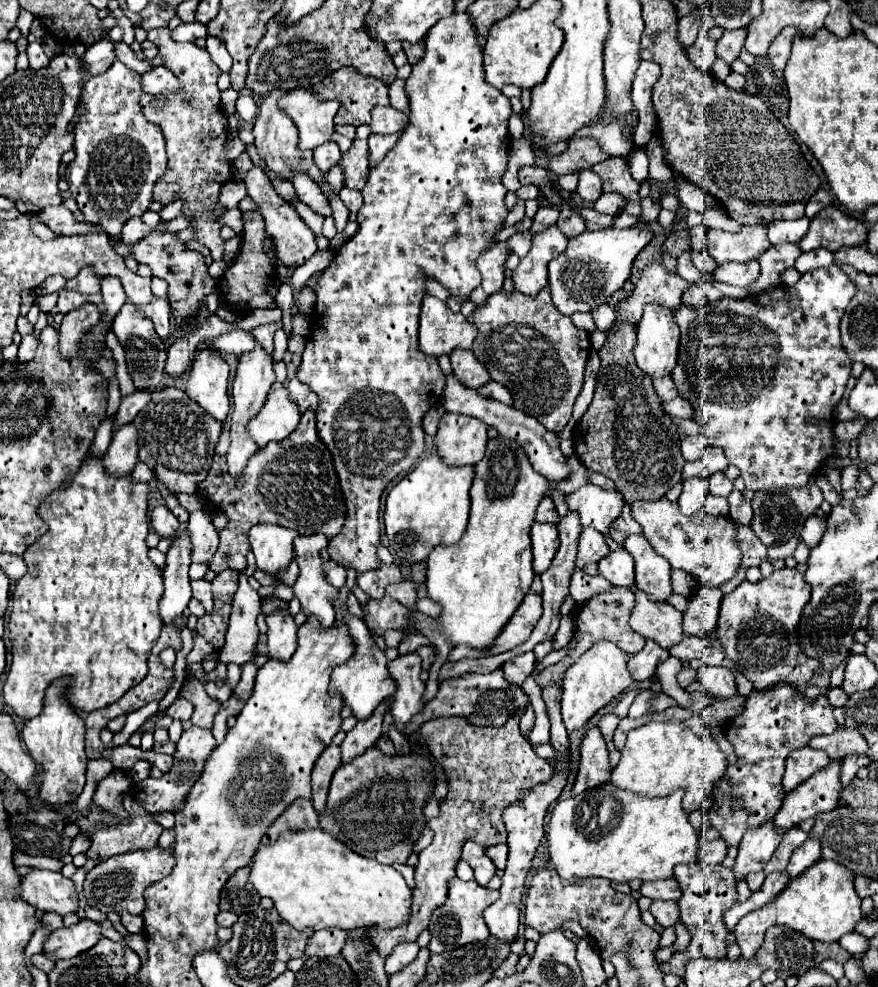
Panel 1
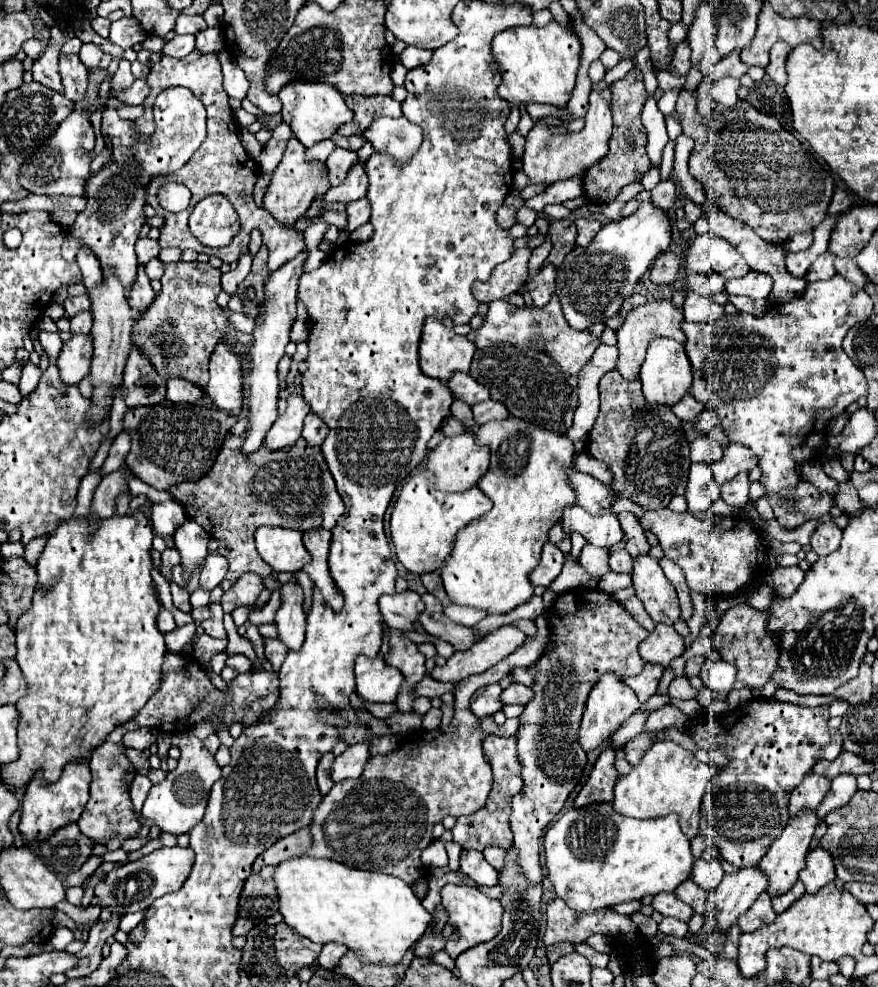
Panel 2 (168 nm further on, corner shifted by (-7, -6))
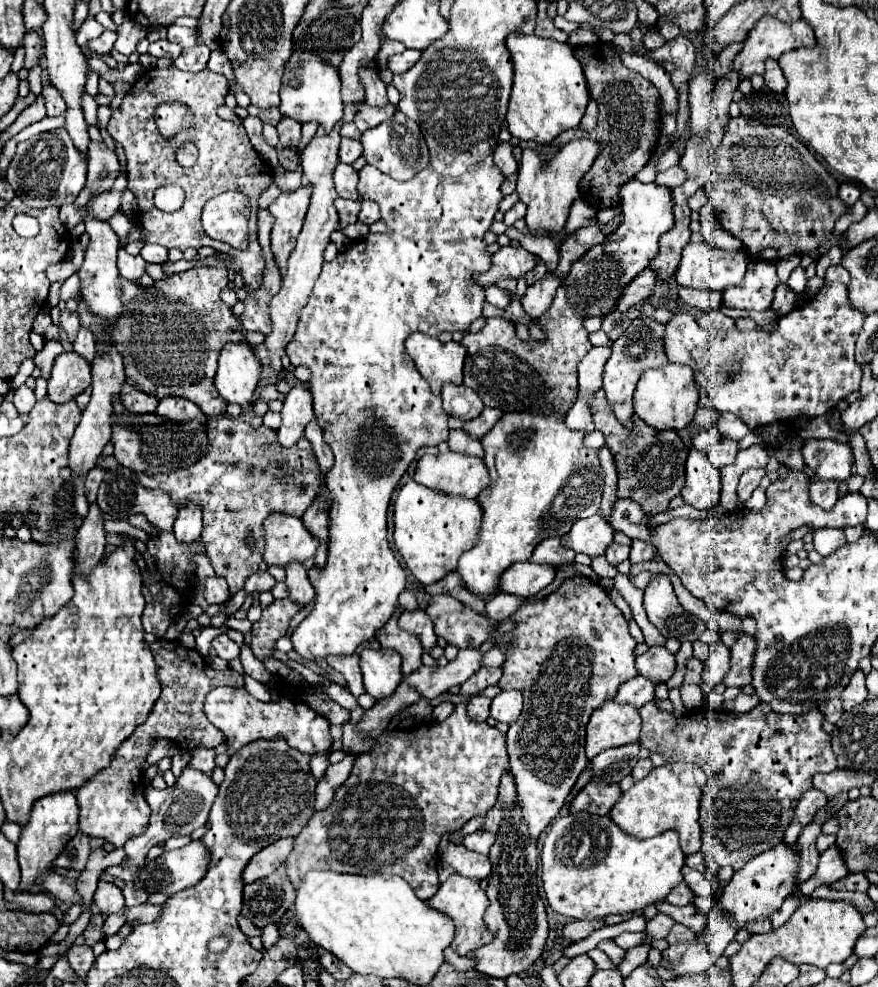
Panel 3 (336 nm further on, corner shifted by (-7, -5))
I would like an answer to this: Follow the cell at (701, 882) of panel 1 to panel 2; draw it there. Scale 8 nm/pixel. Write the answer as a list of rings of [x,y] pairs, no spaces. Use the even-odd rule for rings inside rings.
[[[687,879],[683,885],[679,885],[675,889],[675,897],[679,897],[683,903],[687,903],[689,907],[693,907],[693,911],[707,915],[705,909],[705,901],[707,901],[707,891],[701,891],[691,879]]]

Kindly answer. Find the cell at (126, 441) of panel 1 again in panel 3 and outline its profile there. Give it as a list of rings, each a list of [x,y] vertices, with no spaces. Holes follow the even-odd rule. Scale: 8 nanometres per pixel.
[[[91,502],[89,514],[83,520],[81,528],[75,532],[77,544],[77,570],[87,574],[105,554],[105,530],[103,530],[103,512],[97,502]]]

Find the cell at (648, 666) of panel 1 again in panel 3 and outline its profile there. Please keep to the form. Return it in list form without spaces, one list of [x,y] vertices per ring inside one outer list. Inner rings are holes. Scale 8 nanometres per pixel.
[[[635,676],[627,682],[623,682],[617,690],[615,700],[623,704],[633,704],[635,708],[645,706],[655,698],[655,682],[651,682],[645,676]]]

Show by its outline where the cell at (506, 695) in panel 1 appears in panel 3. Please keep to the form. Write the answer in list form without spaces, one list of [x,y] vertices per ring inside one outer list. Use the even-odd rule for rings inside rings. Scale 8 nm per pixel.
[[[487,696],[471,698],[471,702],[469,702],[469,716],[471,716],[471,720],[485,722],[489,718],[489,704],[491,704],[491,698],[487,698]]]

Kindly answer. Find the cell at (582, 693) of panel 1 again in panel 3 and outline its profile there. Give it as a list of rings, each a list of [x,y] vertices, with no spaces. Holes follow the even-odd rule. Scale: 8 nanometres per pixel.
[[[613,698],[605,700],[587,724],[587,758],[593,760],[601,750],[635,742],[641,732],[639,710],[631,704],[619,704]]]

